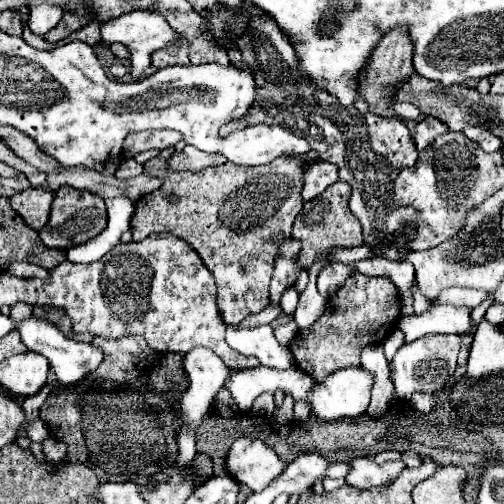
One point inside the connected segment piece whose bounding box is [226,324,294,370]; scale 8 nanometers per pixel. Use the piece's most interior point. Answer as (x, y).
(259, 342)

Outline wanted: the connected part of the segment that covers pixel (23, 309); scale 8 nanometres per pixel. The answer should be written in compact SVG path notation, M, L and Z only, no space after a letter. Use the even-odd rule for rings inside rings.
M16 304L16 306L12 306L10 308L10 318L16 322L16 320L26 320L26 318L30 318L32 316L32 306L28 306L28 304Z

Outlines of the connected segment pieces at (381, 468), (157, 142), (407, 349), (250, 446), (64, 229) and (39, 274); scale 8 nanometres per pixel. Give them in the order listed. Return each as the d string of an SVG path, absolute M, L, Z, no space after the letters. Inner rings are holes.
M354 458L348 462L350 472L346 474L346 484L354 488L374 488L392 482L406 466L402 460L376 464L372 458Z
M146 130L146 132L136 132L130 134L124 140L124 158L134 158L136 154L144 152L144 150L164 150L170 146L176 146L182 140L180 132L172 132L172 130Z
M428 334L414 342L406 342L398 348L390 362L390 380L396 388L396 396L410 400L414 392L438 392L452 378L456 358L460 352L460 336L456 334Z
M238 438L226 456L228 474L238 484L246 484L252 492L262 492L284 466L286 462L282 462L270 446L252 438Z
M60 186L54 202L52 202L52 212L48 218L48 224L38 230L38 236L44 246L48 248L58 248L58 250L68 250L74 246L80 246L92 238L96 238L104 228L106 228L108 216L106 216L106 204L100 196L88 192L88 190L76 190L72 186Z
M16 262L8 268L8 272L18 278L46 278L48 276L48 270L44 270L36 264L28 264L28 262Z

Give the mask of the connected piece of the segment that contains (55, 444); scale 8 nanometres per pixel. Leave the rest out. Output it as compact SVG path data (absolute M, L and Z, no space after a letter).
M48 436L48 438L44 438L44 440L40 442L40 446L42 446L42 452L44 452L44 456L48 458L48 462L62 462L64 456L66 456L66 446L64 446L64 442L58 440L58 438Z

